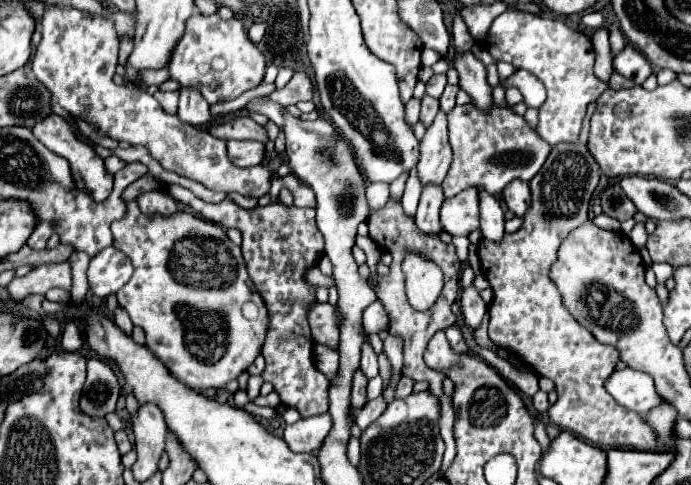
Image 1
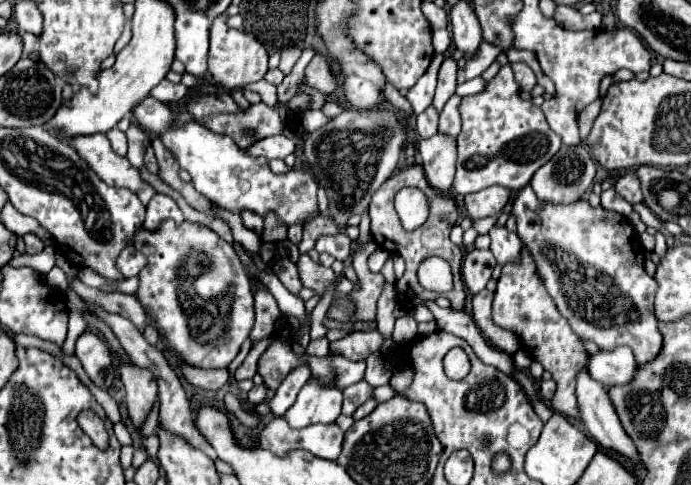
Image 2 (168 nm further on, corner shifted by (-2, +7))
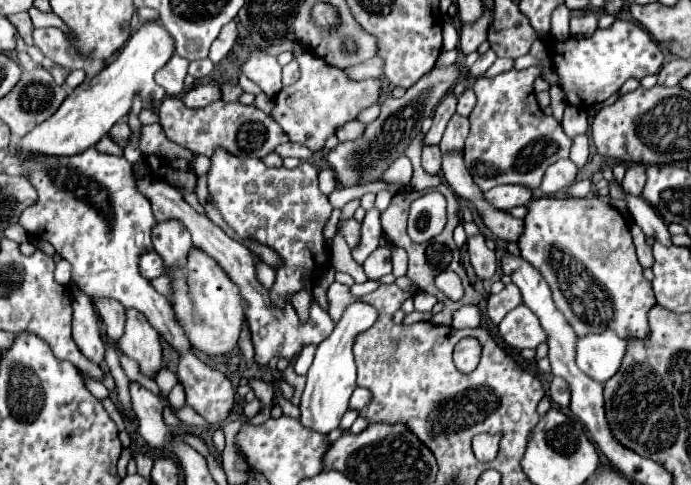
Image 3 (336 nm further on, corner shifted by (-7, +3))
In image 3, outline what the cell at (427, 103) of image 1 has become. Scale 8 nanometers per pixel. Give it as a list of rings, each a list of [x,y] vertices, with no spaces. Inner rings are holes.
[[[426,145],[422,147],[422,167],[436,175],[440,171],[440,163],[442,163],[442,153],[438,149],[438,145]]]

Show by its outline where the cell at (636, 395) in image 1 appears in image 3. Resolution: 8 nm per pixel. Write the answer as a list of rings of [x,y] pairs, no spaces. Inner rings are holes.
[[[604,331],[604,333],[598,333],[598,335],[588,335],[588,337],[580,337],[578,343],[576,343],[576,363],[578,367],[588,375],[592,377],[594,381],[600,381],[600,383],[606,383],[608,377],[614,377],[622,365],[622,359],[626,355],[626,341],[620,339],[616,333],[612,331]]]

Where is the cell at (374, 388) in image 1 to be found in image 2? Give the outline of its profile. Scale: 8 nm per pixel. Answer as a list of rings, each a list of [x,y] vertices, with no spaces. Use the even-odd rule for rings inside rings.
[[[359,381],[359,383],[343,389],[343,395],[345,395],[343,413],[345,415],[353,415],[353,411],[371,397],[371,391],[373,391],[373,387],[367,381]]]

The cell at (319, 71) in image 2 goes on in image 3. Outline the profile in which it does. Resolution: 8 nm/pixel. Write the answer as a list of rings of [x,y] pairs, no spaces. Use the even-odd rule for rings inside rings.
[[[374,57],[374,59],[368,59],[368,61],[360,63],[360,65],[354,65],[354,67],[344,69],[344,73],[346,73],[348,79],[352,79],[352,81],[378,79],[378,77],[382,77],[382,61],[378,61],[378,59]]]

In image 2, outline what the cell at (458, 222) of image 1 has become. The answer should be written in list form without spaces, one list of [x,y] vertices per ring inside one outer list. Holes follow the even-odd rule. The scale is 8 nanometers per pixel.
[[[493,185],[479,193],[469,193],[465,197],[465,209],[471,219],[499,215],[503,211],[503,207],[509,203],[509,197],[511,197],[509,189],[503,189],[501,185]]]

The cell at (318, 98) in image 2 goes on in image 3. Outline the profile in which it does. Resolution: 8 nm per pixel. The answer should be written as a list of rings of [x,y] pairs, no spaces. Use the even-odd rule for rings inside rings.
[[[306,53],[298,57],[300,63],[300,79],[284,87],[276,99],[274,99],[274,109],[272,117],[284,133],[288,133],[290,141],[306,145],[312,151],[320,151],[324,147],[326,137],[334,135],[336,127],[344,125],[346,121],[356,119],[356,115],[374,105],[380,97],[380,79],[366,79],[366,81],[348,81],[344,77],[344,71],[328,65],[320,57]]]

